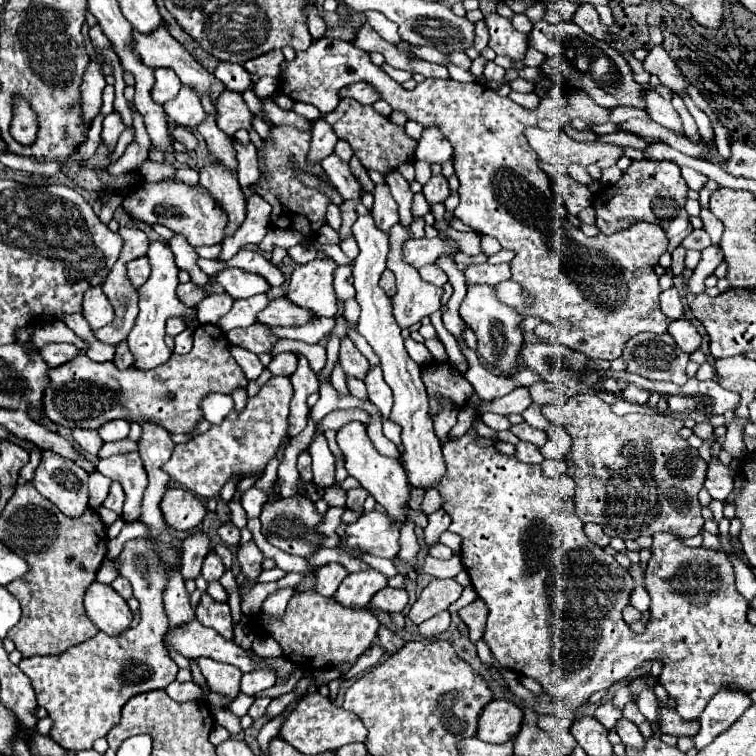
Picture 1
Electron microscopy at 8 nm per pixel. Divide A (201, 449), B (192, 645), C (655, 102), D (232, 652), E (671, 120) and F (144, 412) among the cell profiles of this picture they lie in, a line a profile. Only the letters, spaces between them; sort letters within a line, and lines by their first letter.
A
B D
C E
F

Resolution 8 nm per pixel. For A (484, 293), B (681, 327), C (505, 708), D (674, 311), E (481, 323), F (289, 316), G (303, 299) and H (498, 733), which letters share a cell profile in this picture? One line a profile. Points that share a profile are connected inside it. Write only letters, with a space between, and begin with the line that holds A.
A E
B
C H
D
F
G

